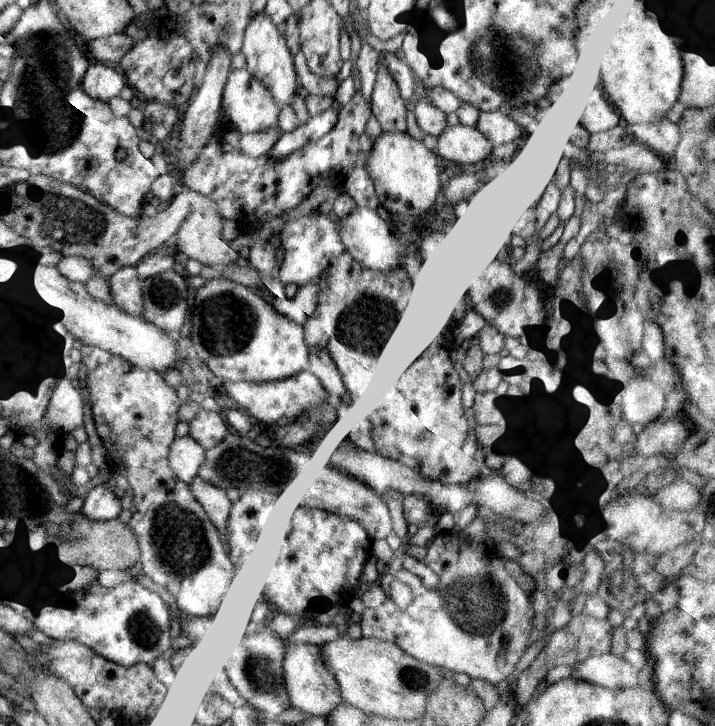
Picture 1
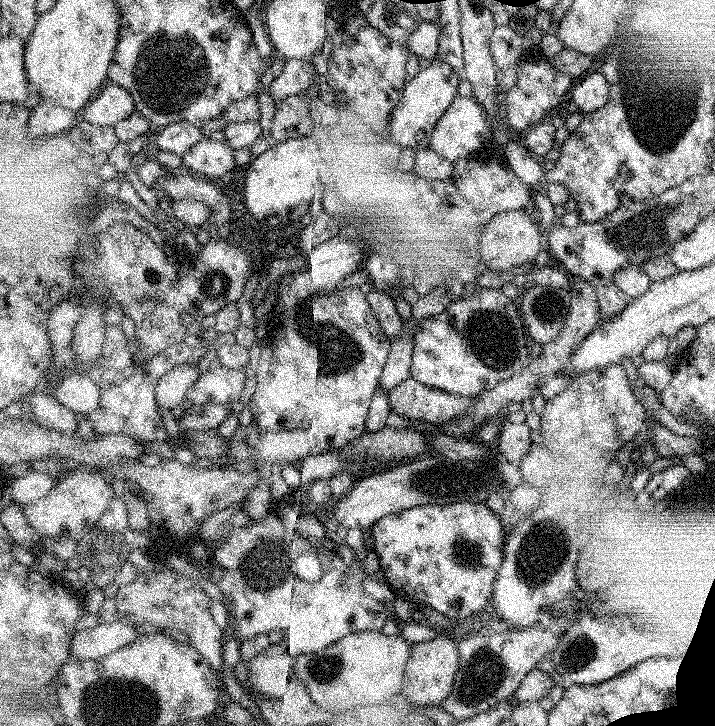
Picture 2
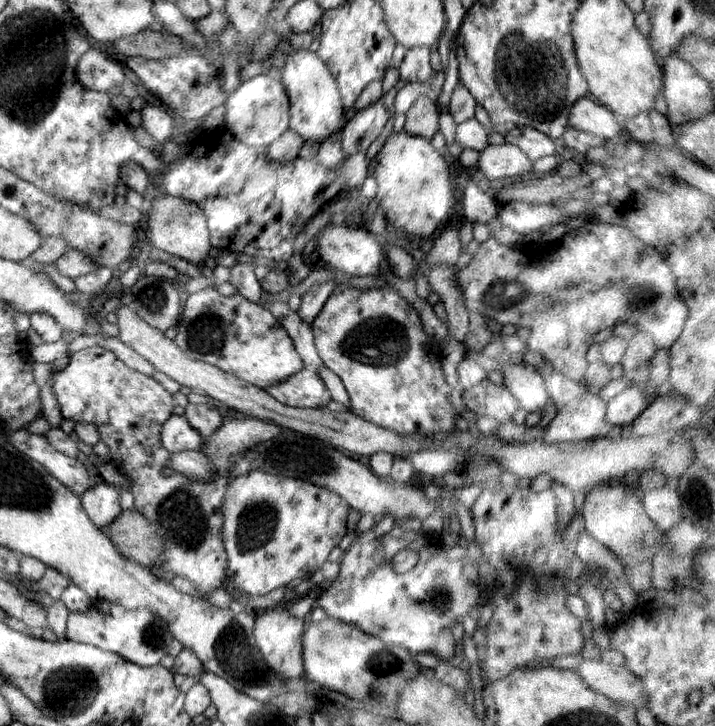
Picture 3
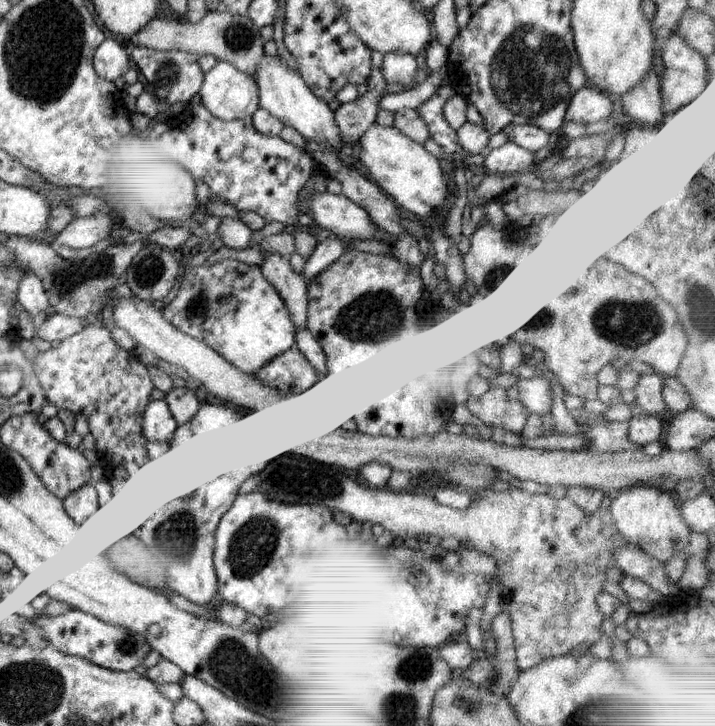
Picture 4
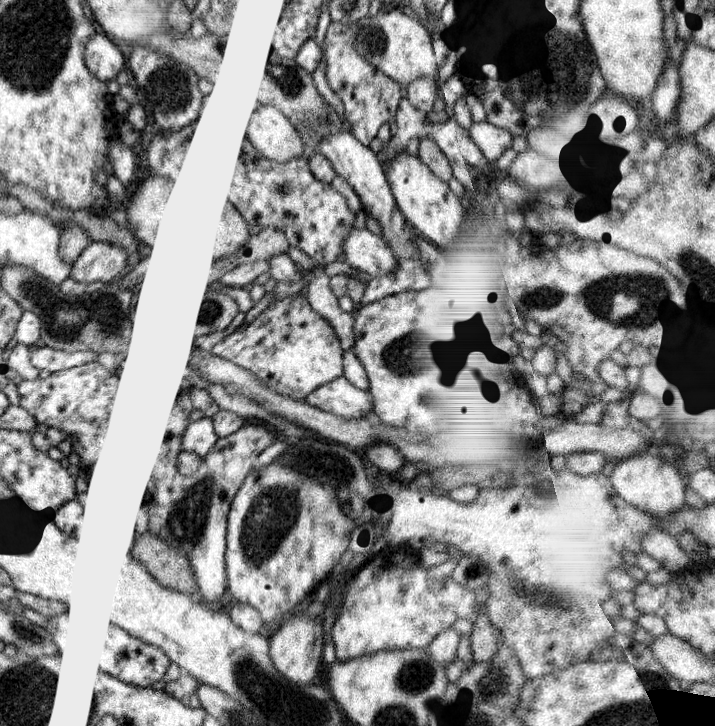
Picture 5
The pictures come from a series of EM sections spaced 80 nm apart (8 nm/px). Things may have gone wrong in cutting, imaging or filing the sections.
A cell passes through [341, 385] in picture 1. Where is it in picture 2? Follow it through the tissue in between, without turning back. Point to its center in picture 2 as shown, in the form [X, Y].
[397, 367]

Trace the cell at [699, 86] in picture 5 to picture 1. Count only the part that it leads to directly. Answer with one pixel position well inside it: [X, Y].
[703, 83]

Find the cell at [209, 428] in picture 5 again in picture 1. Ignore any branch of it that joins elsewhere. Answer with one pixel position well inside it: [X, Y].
[187, 456]

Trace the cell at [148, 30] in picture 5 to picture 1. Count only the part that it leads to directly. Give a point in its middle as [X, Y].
[96, 9]

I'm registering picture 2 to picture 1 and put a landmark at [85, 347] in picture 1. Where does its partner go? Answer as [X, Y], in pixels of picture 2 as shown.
[625, 367]

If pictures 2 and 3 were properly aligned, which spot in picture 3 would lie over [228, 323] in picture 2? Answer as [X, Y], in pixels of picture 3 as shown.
[481, 338]

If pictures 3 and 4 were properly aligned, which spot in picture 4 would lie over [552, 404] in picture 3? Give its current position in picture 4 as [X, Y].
[568, 420]

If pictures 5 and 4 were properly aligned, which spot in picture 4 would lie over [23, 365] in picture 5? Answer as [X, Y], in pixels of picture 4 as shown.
[29, 332]

